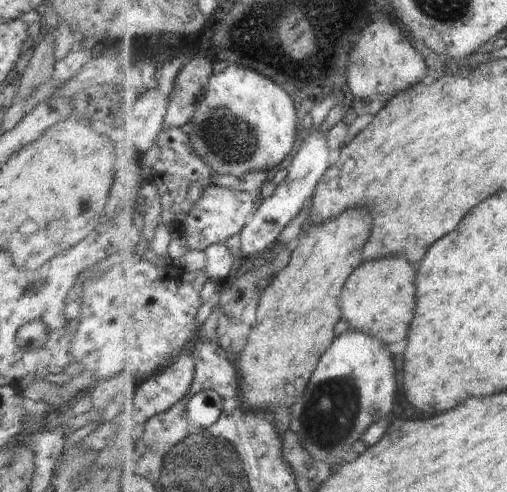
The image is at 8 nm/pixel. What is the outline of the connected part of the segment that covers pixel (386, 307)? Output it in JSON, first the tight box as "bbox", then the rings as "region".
{"bbox":[340,254,418,346],"region":[[[402,254],[362,263],[348,279],[347,287],[340,296],[344,319],[350,328],[374,334],[392,346],[406,340],[416,314],[416,268],[418,266],[410,264],[410,260]]]}

